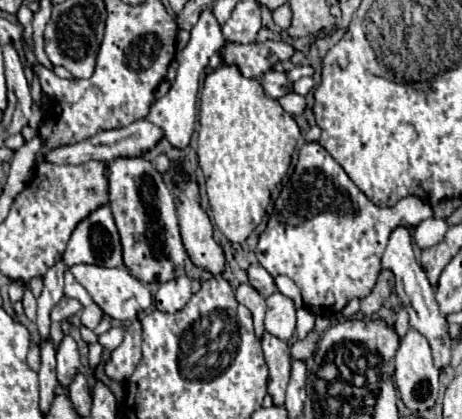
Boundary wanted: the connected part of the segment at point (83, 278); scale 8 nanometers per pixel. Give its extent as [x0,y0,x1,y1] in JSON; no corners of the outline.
[70,264,152,320]

